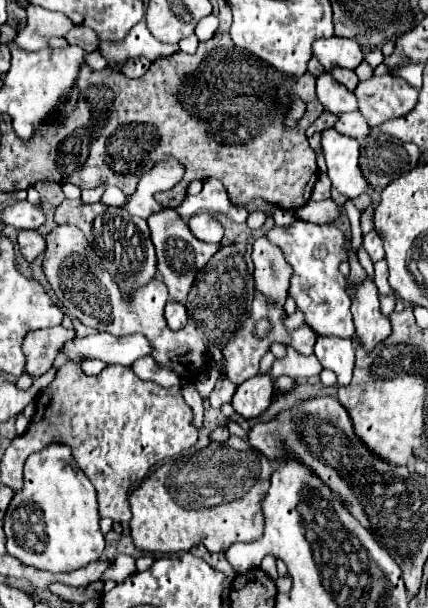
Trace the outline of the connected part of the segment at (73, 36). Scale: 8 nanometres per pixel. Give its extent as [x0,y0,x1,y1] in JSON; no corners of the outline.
[66,25,99,55]

